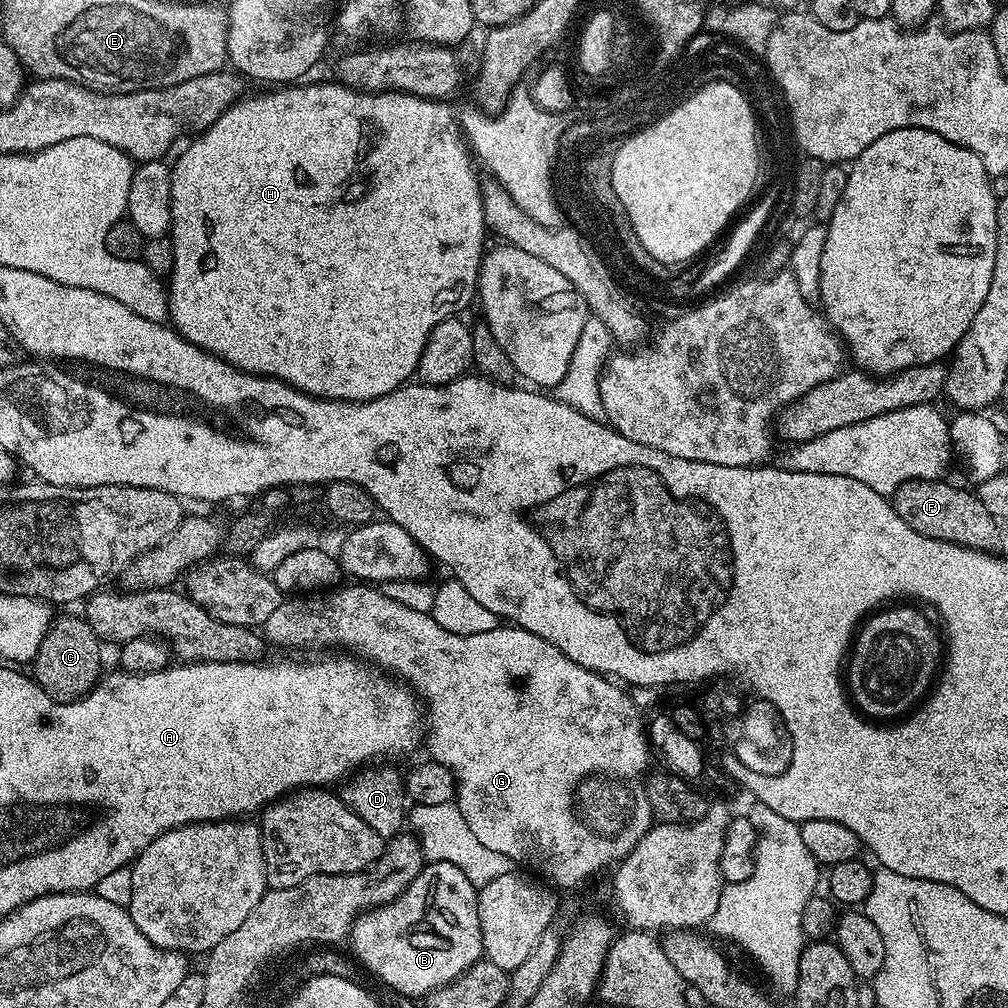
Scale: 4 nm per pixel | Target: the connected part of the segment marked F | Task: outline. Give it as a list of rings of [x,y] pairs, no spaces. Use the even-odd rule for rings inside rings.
[[[944,478],[911,480],[891,496],[892,508],[918,534],[926,534],[926,538],[938,538],[942,542],[954,542],[963,548],[973,548],[979,552],[995,553],[1000,544],[1001,521],[982,506],[979,495],[975,491],[967,492],[964,488],[955,488],[947,484]]]

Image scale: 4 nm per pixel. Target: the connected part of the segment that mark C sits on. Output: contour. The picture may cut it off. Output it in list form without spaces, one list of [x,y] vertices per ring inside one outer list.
[[[57,615],[48,628],[46,638],[42,638],[42,646],[38,646],[36,659],[30,665],[31,675],[36,684],[52,700],[69,704],[81,700],[96,687],[102,675],[100,669],[100,647],[102,641],[94,634],[94,630],[83,615]]]

